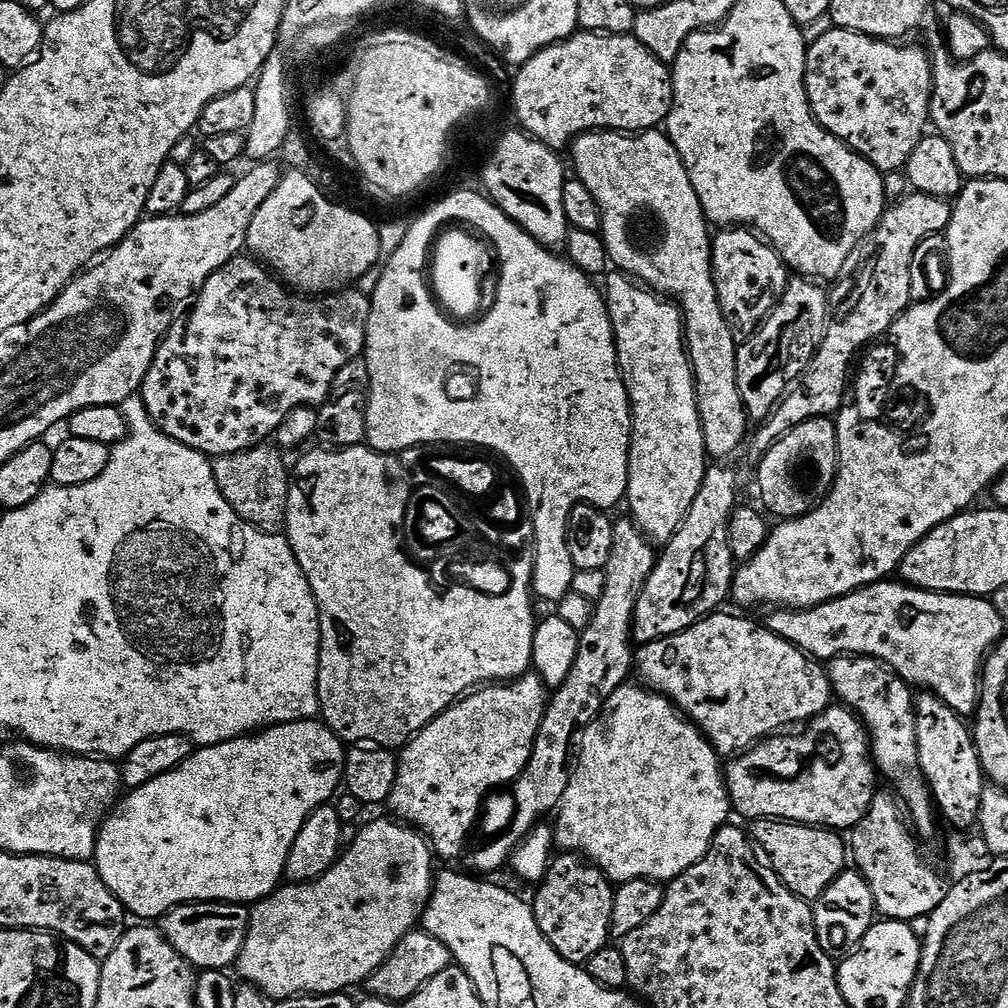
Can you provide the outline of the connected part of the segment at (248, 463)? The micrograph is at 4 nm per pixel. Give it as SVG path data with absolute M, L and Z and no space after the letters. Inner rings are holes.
M275 446L251 448L238 454L215 457L212 469L222 490L222 498L247 524L253 524L260 532L285 531L288 522L289 465L284 465L281 449Z

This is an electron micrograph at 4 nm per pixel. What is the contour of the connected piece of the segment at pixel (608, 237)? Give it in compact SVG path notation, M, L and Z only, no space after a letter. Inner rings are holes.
M601 130L585 132L583 136L576 137L570 145L571 152L575 175L596 199L600 211L599 233L604 237L609 261L619 271L628 273L633 280L643 282L651 291L671 298L684 314L684 343L688 349L688 359L692 362L692 377L696 380L696 405L705 453L712 457L728 456L738 451L740 443L743 440L745 443L750 432L748 413L744 410L742 394L738 390L738 342L733 338L730 326L726 326L726 318L722 318L722 306L714 286L710 225L704 219L698 194L690 182L690 174L686 174L686 166L678 150L660 130L639 134Z

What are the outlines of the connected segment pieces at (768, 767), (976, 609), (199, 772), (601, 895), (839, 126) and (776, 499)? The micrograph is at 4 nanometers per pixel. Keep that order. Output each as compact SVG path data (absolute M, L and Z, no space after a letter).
M836 702L826 709L822 714L818 714L813 720L807 721L806 727L797 736L792 734L777 734L769 736L767 740L761 740L753 748L746 752L741 752L739 756L731 761L732 765L726 768L726 783L728 786L728 799L732 802L732 812L735 815L745 816L748 822L754 820L778 820L789 824L808 824L811 828L827 828L829 830L851 830L867 814L868 807L872 804L872 798L878 791L876 776L878 769L872 759L870 751L870 741L868 739L868 729L864 727L860 717L851 708L845 708L843 704Z
M885 578L878 584L867 584L857 592L839 596L829 604L819 604L816 608L769 611L772 613L766 619L766 626L778 634L778 638L796 645L820 662L846 655L880 660L913 689L932 692L958 715L971 717L980 695L982 665L988 653L1006 635L1006 620L1000 616L991 599L983 596L952 596L948 592L927 592L903 582L892 582Z
M319 719L275 724L272 728L265 728L255 734L239 736L230 742L197 747L192 755L187 756L174 770L146 782L146 786L131 789L108 813L107 820L100 825L100 833L96 839L94 857L96 872L102 878L102 882L106 882L108 889L118 897L125 909L131 915L133 912L134 915L141 916L144 919L141 921L144 922L159 921L170 909L176 908L180 904L219 902L248 906L257 900L262 900L281 887L290 846L294 846L294 838L298 838L298 830L302 830L306 818L314 809L321 808L337 795L344 778L345 755L344 741L337 738L331 728Z
M579 854L560 855L549 863L548 873L535 889L536 900L531 901L532 913L538 922L538 930L542 930L546 942L550 942L550 946L554 946L554 950L558 950L558 954L562 954L562 958L566 958L571 964L584 966L590 958L594 958L594 954L598 954L598 950L609 947L612 936L610 914L614 910L612 897L614 885L595 864L585 857Z
M832 27L813 44L808 45L806 58L806 90L812 113L817 122L834 138L853 148L866 158L881 174L896 172L905 167L914 154L914 146L929 131L932 110L932 61L929 53L920 48L903 48L903 43L877 40L851 32L845 28Z
M828 418L802 422L767 449L759 460L760 496L764 499L763 507L769 513L772 511L780 516L776 518L791 518L813 512L828 497L832 483L836 481L836 472L840 469L836 425Z

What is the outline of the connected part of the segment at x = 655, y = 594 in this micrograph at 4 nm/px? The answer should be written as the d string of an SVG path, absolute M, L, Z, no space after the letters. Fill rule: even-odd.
M712 468L705 471L702 486L698 490L698 498L694 498L694 506L686 514L679 530L671 540L663 545L654 570L638 598L638 606L632 619L632 635L637 645L649 644L667 636L678 634L700 620L705 620L721 607L725 599L729 599L734 575L732 547L728 541L728 523L732 512L738 506L736 495L740 492L740 484L736 481L736 472L732 468Z

